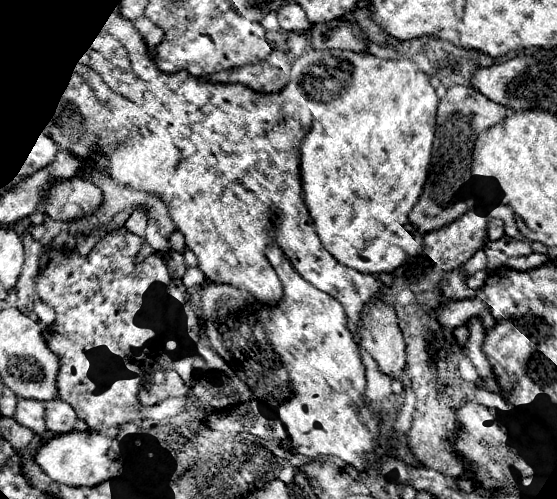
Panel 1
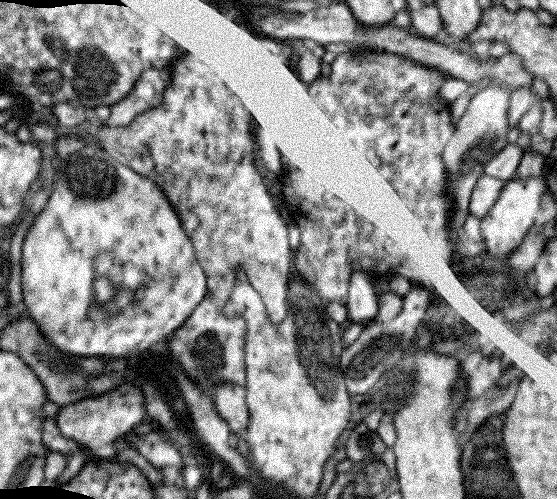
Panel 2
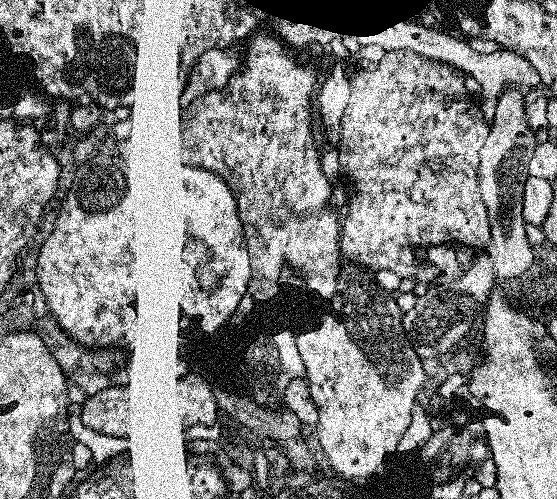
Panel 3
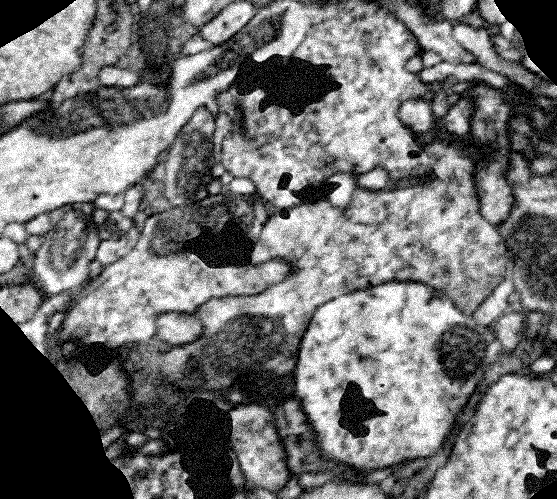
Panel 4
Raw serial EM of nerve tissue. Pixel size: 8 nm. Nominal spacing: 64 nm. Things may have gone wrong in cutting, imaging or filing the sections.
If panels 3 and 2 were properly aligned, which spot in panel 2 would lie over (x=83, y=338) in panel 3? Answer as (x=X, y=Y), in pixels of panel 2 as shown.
(x=60, y=354)

